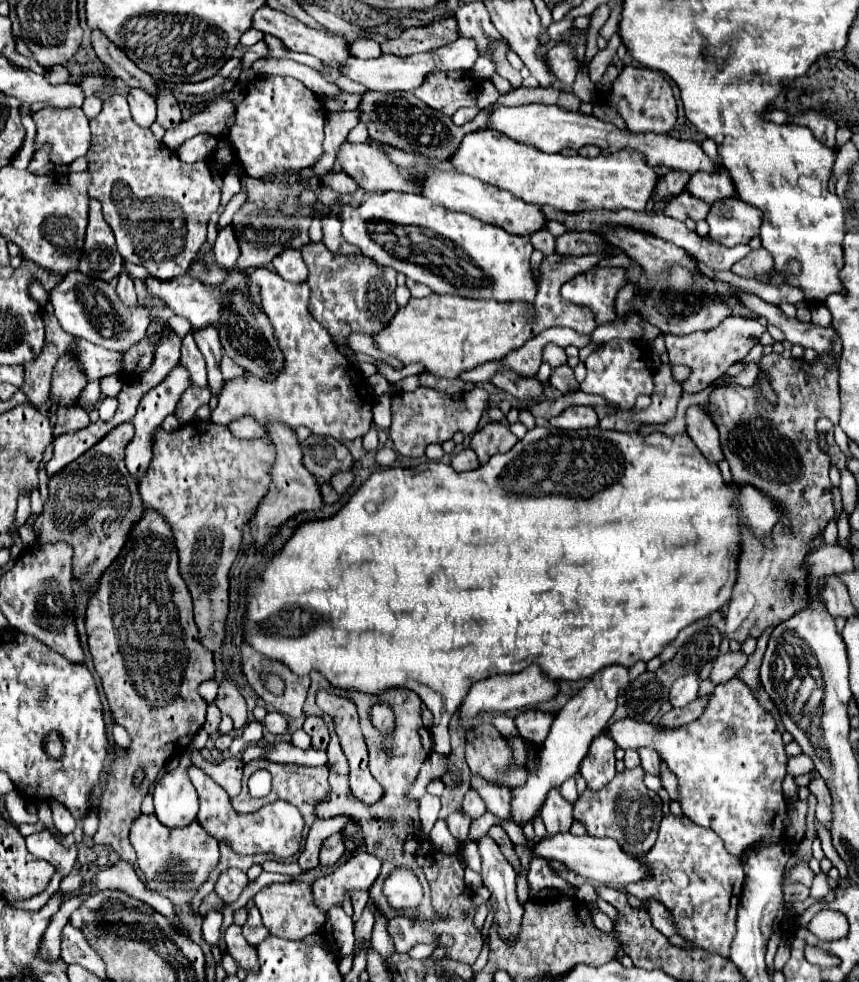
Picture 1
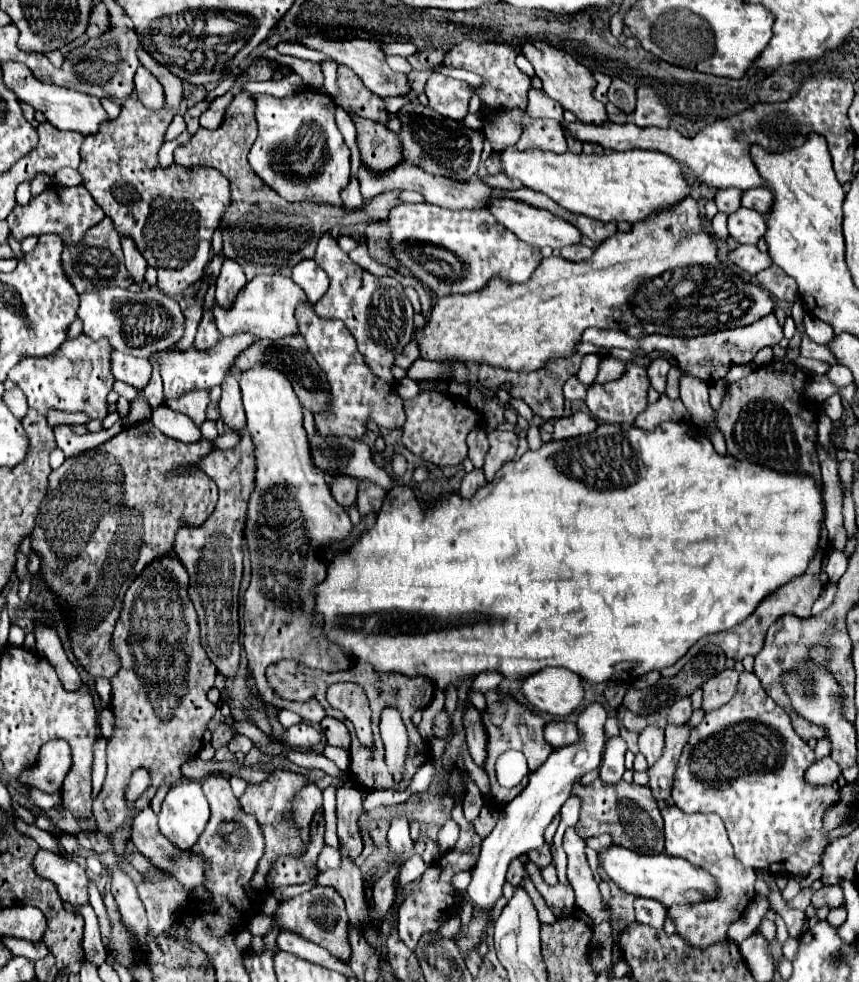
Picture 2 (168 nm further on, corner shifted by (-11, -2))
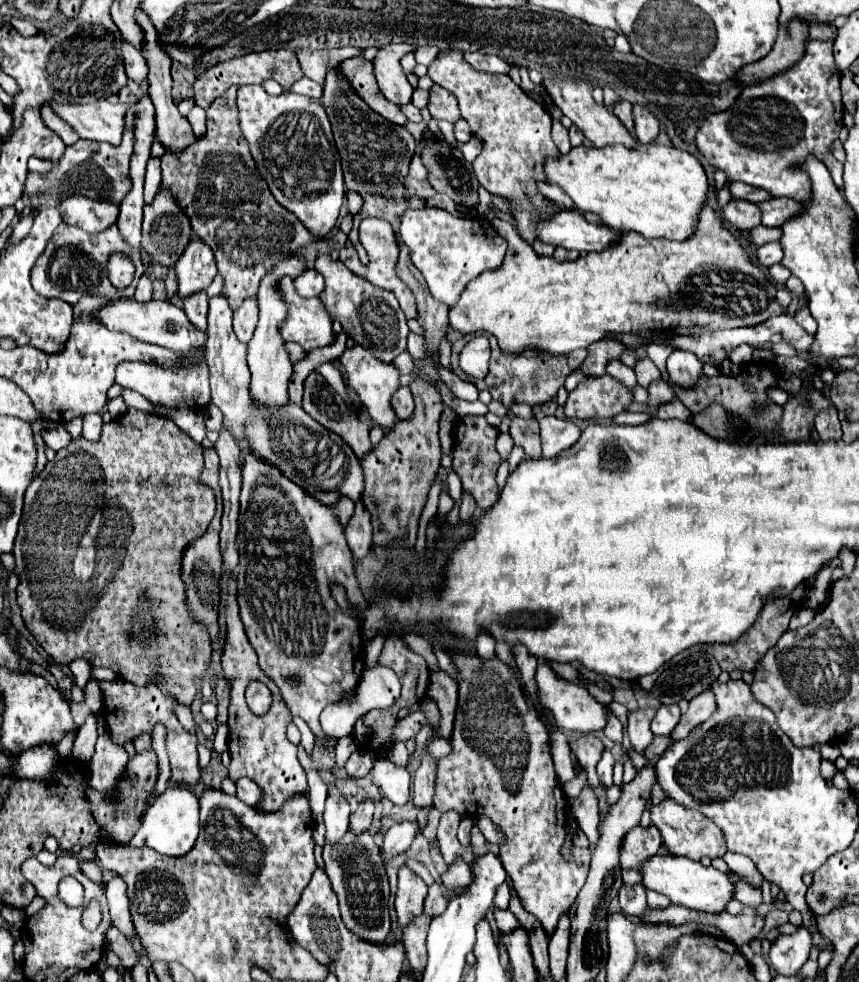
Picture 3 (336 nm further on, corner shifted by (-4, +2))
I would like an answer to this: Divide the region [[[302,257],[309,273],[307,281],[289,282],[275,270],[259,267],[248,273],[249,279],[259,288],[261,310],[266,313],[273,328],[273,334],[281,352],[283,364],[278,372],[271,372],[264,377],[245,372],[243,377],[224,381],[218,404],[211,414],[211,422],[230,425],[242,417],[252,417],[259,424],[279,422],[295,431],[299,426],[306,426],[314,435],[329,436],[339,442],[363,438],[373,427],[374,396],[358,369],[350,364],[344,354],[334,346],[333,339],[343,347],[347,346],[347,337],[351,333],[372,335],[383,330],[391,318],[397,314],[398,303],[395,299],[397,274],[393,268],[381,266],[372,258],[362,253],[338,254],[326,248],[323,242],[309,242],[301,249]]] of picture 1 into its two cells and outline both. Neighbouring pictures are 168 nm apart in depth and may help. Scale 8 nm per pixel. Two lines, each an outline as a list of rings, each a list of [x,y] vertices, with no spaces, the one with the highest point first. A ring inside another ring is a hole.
[[[309,242],[301,253],[309,270],[310,314],[343,347],[347,346],[347,337],[351,333],[369,336],[379,333],[397,314],[399,305],[395,299],[395,288],[399,272],[393,268],[381,266],[362,253],[333,253],[323,242]]]
[[[259,267],[248,273],[249,279],[259,288],[261,310],[266,313],[273,328],[273,334],[281,352],[283,364],[278,372],[271,372],[264,377],[245,372],[243,377],[224,381],[220,393],[217,394],[218,404],[211,414],[211,422],[230,425],[242,417],[252,417],[259,424],[279,422],[288,425],[295,431],[299,426],[306,426],[314,435],[329,436],[339,442],[353,441],[363,438],[373,427],[374,396],[371,389],[358,369],[350,364],[344,354],[334,346],[333,338],[320,324],[309,309],[311,290],[308,281],[297,283],[284,280],[275,270]]]

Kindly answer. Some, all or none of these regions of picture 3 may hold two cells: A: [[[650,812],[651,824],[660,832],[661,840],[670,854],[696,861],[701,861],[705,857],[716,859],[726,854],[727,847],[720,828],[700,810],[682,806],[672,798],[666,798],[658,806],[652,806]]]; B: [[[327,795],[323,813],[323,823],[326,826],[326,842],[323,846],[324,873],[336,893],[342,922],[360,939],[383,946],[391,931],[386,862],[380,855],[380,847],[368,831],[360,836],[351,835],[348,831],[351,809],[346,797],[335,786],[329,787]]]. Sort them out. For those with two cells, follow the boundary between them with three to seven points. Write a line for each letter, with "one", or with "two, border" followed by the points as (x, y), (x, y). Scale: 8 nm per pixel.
A: one
B: two, border (348, 832), (334, 845), (326, 841)

